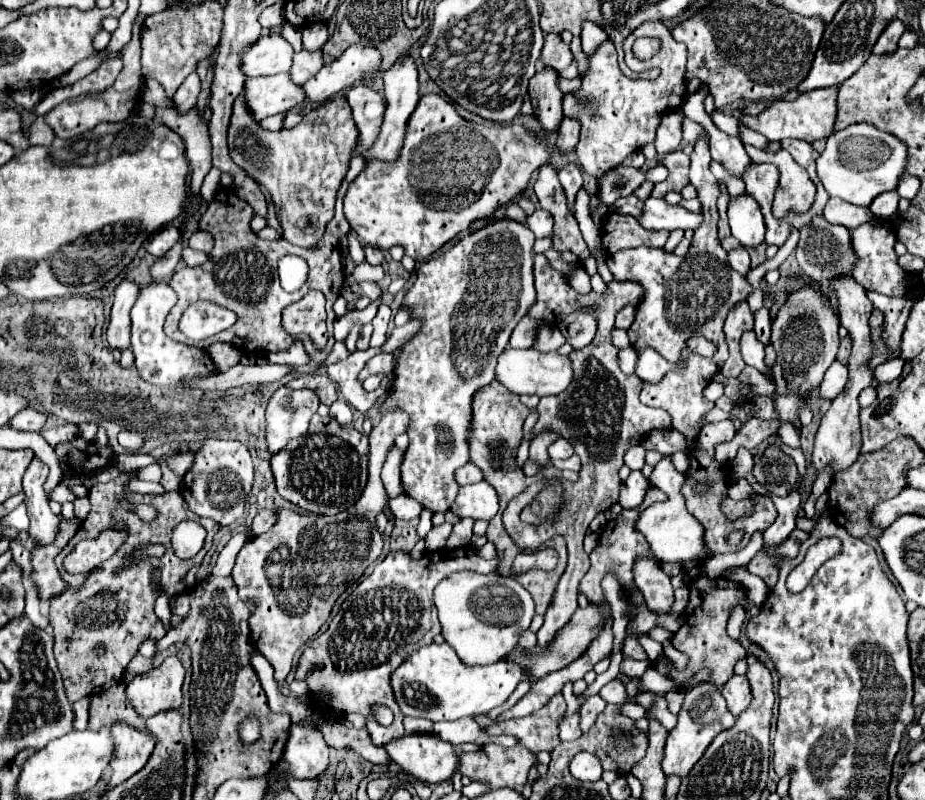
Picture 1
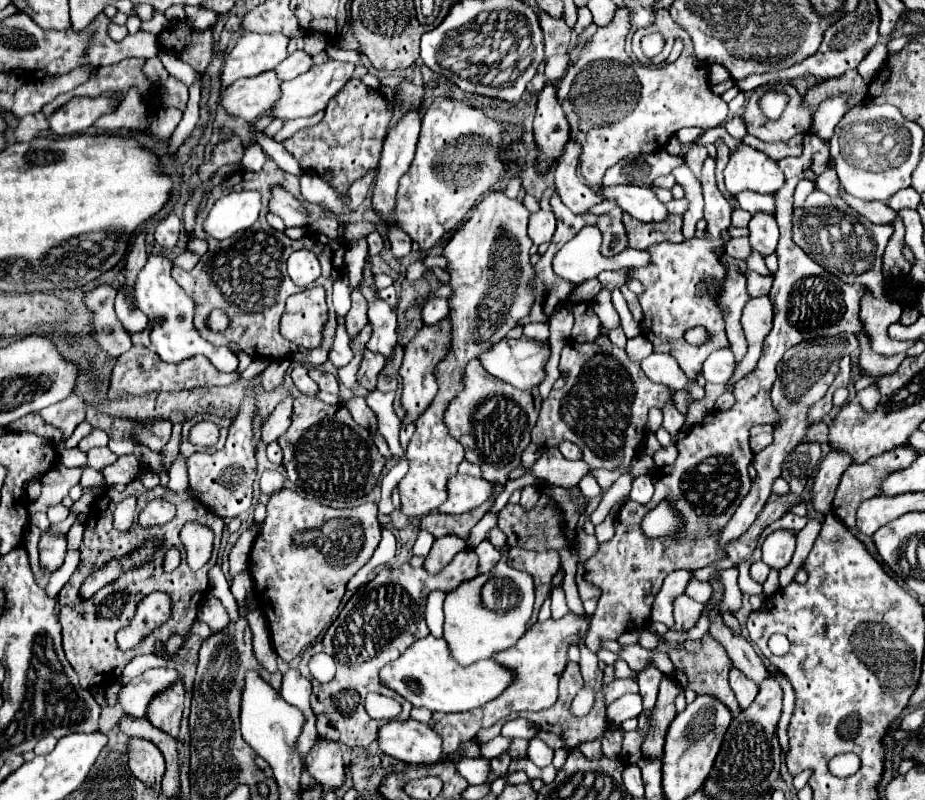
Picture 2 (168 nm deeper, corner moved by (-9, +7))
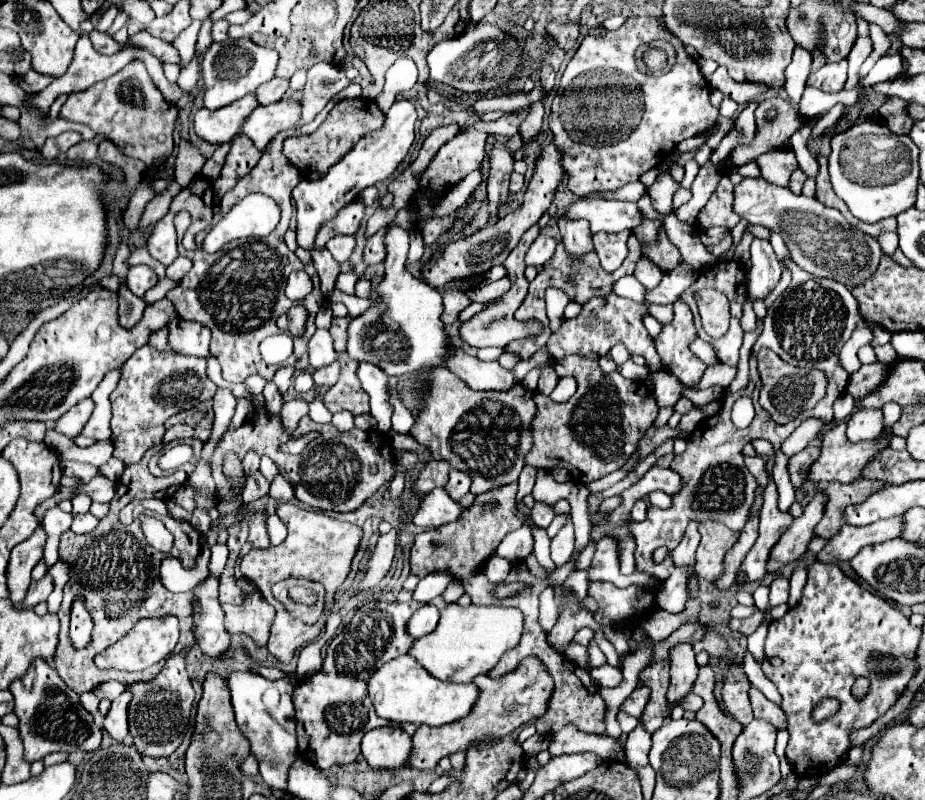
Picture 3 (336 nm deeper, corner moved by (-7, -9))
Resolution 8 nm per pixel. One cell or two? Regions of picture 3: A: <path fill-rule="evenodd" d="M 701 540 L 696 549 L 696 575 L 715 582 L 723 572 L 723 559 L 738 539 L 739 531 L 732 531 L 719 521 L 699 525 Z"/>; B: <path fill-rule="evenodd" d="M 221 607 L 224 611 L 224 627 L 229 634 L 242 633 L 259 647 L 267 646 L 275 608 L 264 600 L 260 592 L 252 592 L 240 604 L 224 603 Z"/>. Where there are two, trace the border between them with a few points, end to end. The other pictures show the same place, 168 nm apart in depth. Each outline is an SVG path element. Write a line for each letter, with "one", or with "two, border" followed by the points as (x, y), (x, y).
A: one
B: one

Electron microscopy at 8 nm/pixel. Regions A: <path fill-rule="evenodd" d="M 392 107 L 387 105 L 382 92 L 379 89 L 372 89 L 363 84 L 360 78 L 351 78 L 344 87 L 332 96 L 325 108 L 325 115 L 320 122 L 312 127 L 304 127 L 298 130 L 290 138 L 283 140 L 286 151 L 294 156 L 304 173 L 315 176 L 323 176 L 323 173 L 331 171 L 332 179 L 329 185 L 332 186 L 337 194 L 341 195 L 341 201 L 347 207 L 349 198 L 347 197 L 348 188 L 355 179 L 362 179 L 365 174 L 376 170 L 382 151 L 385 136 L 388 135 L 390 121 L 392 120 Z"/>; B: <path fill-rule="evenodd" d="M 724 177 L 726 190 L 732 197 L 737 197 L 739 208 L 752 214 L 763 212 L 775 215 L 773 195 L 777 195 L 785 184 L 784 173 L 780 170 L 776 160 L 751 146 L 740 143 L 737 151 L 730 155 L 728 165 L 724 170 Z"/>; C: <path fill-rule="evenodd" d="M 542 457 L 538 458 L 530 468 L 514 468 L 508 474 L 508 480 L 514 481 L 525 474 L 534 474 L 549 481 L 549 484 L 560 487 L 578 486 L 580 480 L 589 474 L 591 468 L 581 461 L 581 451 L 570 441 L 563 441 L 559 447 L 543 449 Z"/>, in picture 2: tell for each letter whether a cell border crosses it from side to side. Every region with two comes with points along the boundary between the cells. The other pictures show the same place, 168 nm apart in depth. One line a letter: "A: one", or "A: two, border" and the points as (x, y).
A: one
B: two, border (772, 196), (745, 190), (738, 197)
C: two, border (559, 447), (559, 451), (565, 457), (580, 461)

